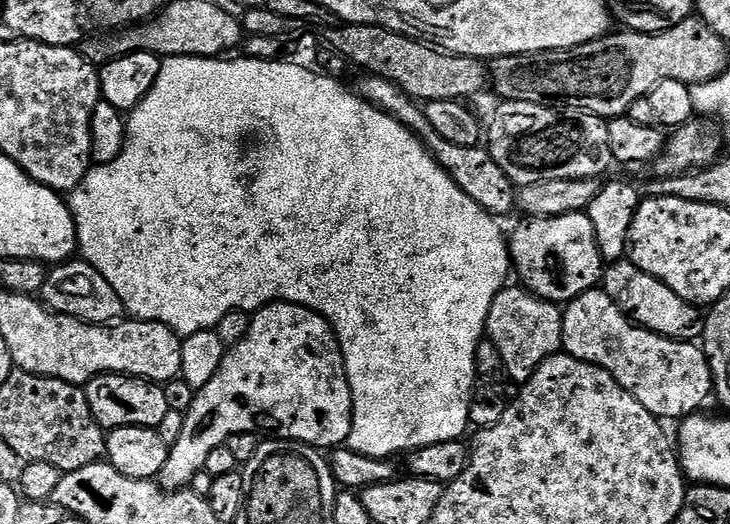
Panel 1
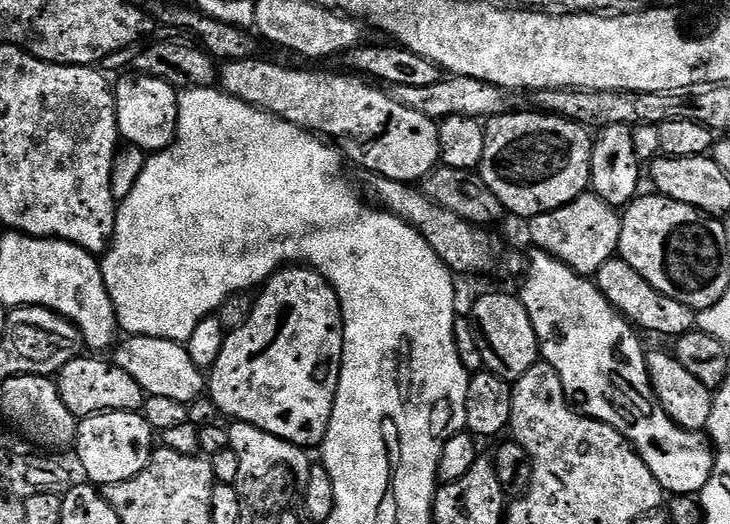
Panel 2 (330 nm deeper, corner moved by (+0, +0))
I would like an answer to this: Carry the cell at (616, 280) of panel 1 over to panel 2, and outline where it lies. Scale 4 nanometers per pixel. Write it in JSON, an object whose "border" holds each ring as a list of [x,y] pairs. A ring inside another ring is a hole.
{"border":[[[607,260],[596,271],[594,283],[613,308],[641,333],[653,332],[656,336],[675,338],[696,328],[697,309],[686,306],[686,302],[666,298],[666,294],[654,290],[654,286],[650,286],[650,282],[646,282],[646,278],[642,278],[642,274],[638,274],[638,270],[634,270],[634,266],[630,266],[625,260]]]}

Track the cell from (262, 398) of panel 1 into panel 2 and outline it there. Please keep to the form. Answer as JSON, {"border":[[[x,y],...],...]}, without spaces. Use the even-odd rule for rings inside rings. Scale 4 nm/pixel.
{"border":[[[285,266],[268,279],[258,295],[246,326],[238,326],[238,330],[225,335],[222,354],[218,354],[218,362],[214,362],[206,380],[207,395],[225,417],[233,416],[233,421],[253,424],[263,432],[312,450],[315,444],[323,445],[338,390],[344,349],[344,319],[338,294],[313,268]]]}

